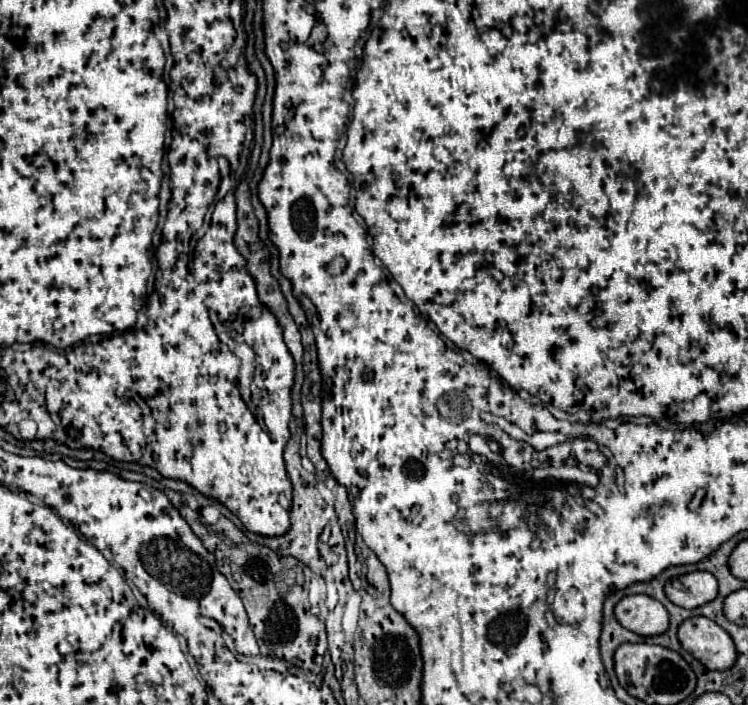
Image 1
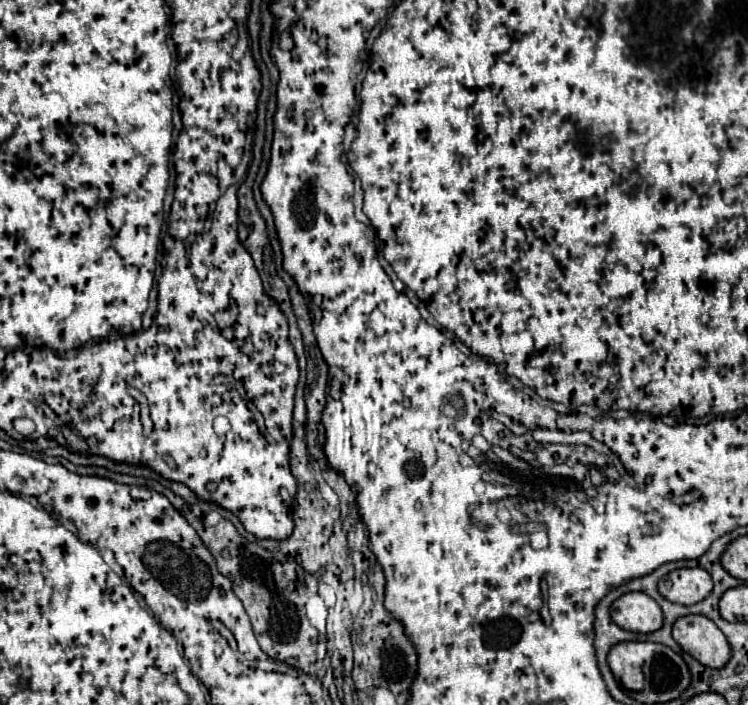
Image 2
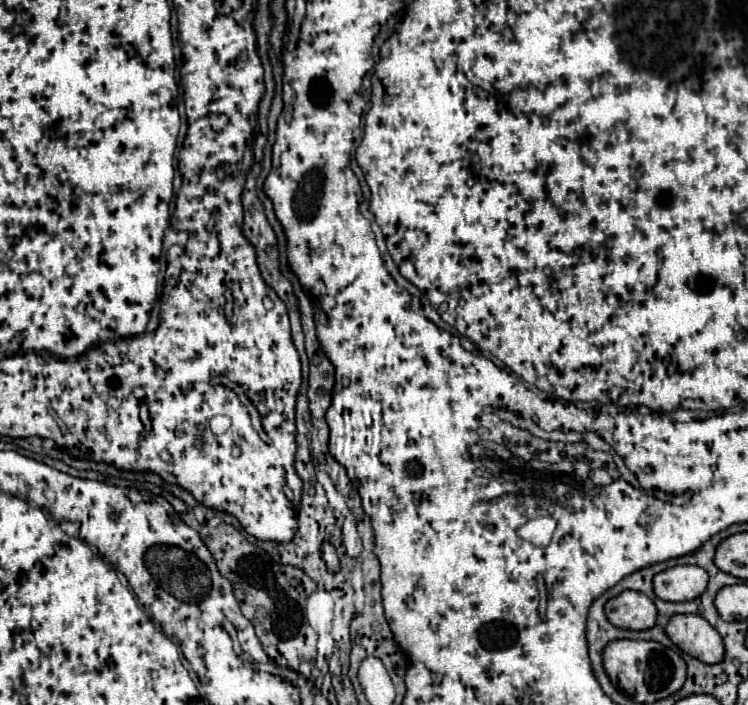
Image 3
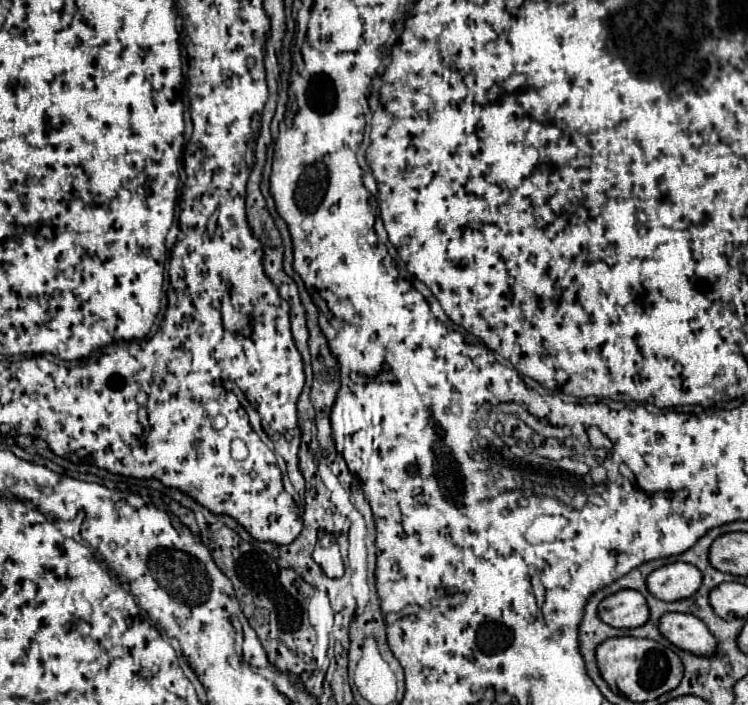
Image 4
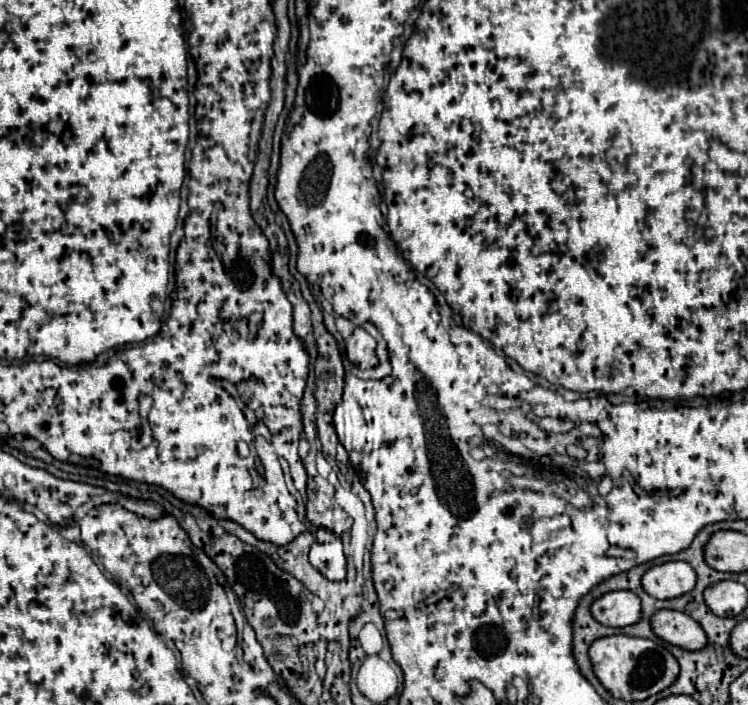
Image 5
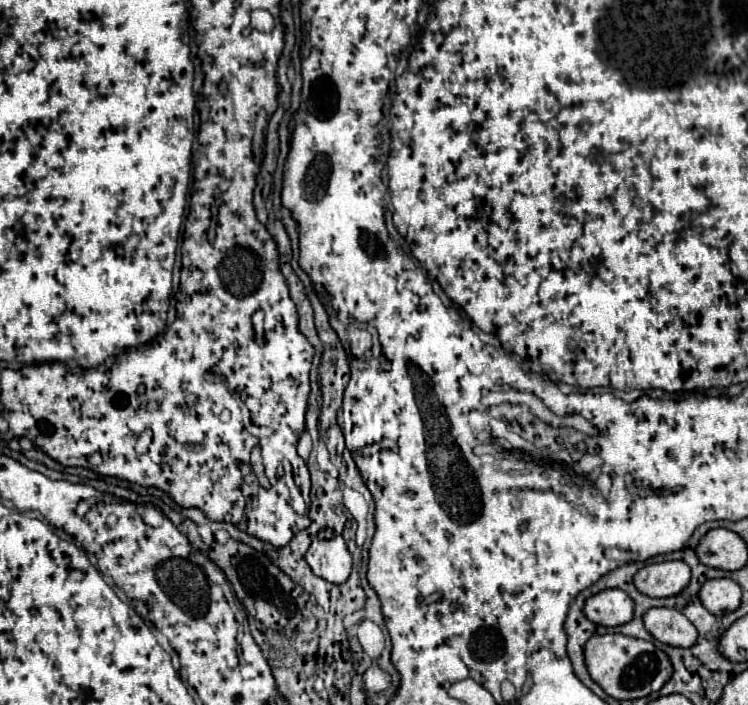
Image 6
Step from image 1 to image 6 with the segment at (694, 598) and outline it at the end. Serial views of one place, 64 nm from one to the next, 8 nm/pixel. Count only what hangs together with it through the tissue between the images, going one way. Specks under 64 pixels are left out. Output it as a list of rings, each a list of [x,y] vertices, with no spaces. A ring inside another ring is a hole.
[[[670,560],[660,564],[648,564],[634,574],[634,586],[652,598],[676,596],[684,584],[688,584],[688,564],[682,560]]]

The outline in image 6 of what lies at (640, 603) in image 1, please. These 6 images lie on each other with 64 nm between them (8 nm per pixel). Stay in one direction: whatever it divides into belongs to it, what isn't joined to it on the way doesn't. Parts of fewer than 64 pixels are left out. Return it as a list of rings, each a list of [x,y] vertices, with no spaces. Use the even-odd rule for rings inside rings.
[[[616,588],[590,596],[582,608],[584,616],[600,626],[620,626],[632,620],[632,598]]]

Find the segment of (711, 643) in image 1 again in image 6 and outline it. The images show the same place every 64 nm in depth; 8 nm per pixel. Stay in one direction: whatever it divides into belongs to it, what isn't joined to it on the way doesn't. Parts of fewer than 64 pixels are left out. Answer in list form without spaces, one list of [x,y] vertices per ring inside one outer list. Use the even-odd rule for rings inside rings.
[[[650,608],[644,614],[644,628],[660,642],[680,648],[696,644],[696,628],[676,608]]]

